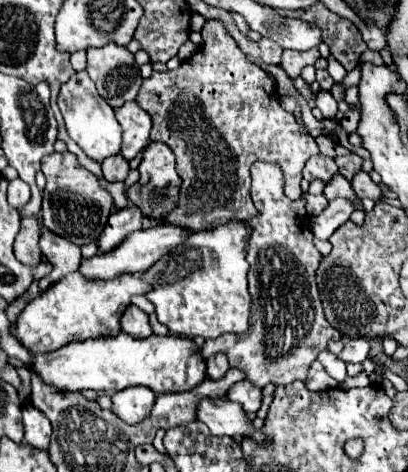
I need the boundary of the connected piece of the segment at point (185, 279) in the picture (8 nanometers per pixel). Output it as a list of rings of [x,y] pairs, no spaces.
[[[233,220],[233,222],[225,222],[213,230],[203,230],[203,232],[195,232],[189,236],[189,240],[185,240],[181,246],[177,246],[175,250],[171,250],[167,256],[163,256],[159,262],[155,262],[149,270],[145,270],[141,274],[141,278],[145,282],[149,282],[153,286],[153,290],[147,294],[147,298],[155,304],[155,312],[161,324],[165,324],[169,328],[171,334],[175,336],[185,336],[185,338],[193,338],[193,336],[203,336],[203,338],[217,338],[221,334],[245,334],[249,330],[249,314],[251,314],[251,298],[249,298],[249,290],[247,290],[247,272],[249,272],[249,264],[245,260],[247,256],[247,240],[249,240],[249,224],[243,220]]]

